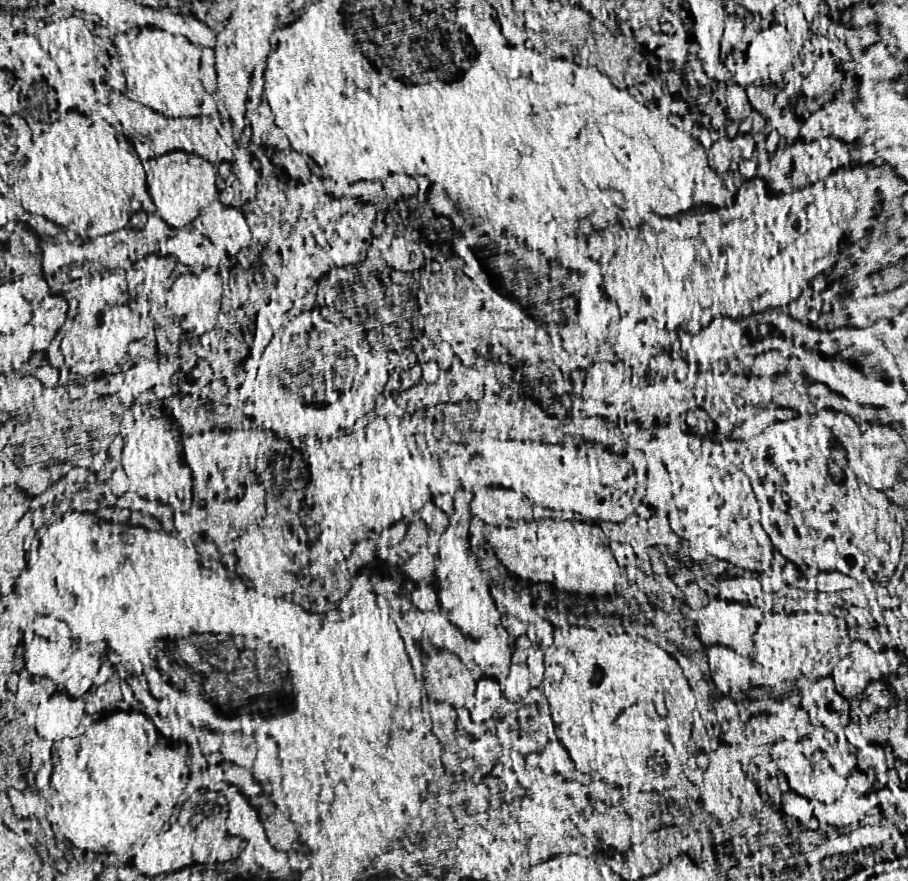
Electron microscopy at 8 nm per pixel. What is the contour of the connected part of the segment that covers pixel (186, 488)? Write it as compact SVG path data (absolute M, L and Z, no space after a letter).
M157 402L143 410L125 434L119 460L129 478L129 490L145 500L169 504L179 512L187 512L191 508L195 478L189 464L181 460L177 428Z

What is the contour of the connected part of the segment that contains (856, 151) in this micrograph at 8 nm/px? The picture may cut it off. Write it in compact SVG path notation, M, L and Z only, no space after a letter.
M863 144L863 146L855 146L853 150L851 150L851 156L855 158L855 162L857 164L871 164L871 160L875 160L875 148L873 146L869 146L869 144Z

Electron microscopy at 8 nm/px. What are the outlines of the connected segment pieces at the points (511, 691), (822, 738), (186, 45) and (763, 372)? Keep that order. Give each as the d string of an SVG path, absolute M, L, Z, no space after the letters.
M511 664L509 676L503 684L503 696L511 702L523 702L527 698L531 684L529 684L529 674L523 664Z
M811 728L811 734L809 734L809 740L817 752L825 752L833 738L835 738L835 734L829 730L823 730L823 728Z
M147 26L131 42L121 66L127 78L129 94L133 100L137 100L137 106L145 104L143 108L155 110L169 118L197 118L201 114L205 94L199 80L201 48L187 38Z
M763 352L755 358L755 374L757 376L771 376L779 374L783 364L783 354L773 354L773 352Z

